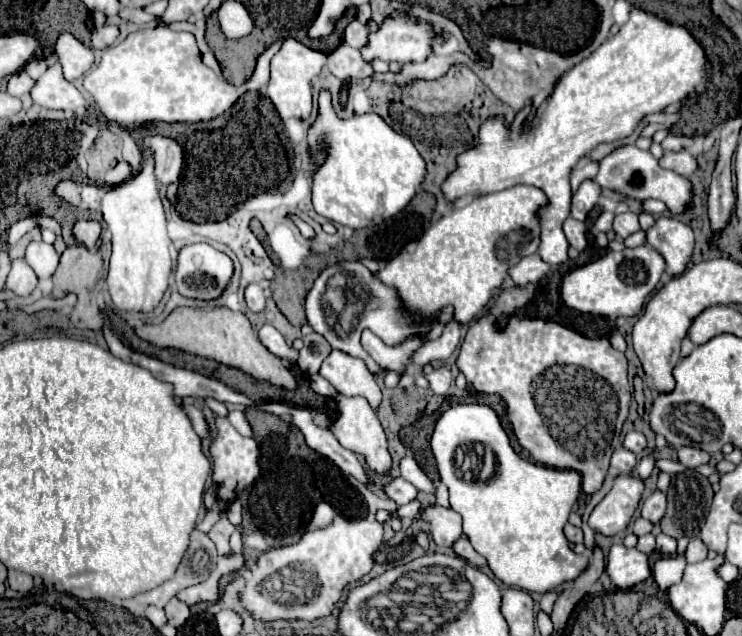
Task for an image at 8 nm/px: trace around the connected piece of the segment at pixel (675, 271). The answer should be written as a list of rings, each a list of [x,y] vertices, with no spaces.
[[[662,215],[646,229],[646,241],[652,249],[662,253],[670,275],[680,275],[686,269],[694,249],[694,233],[688,225]]]

